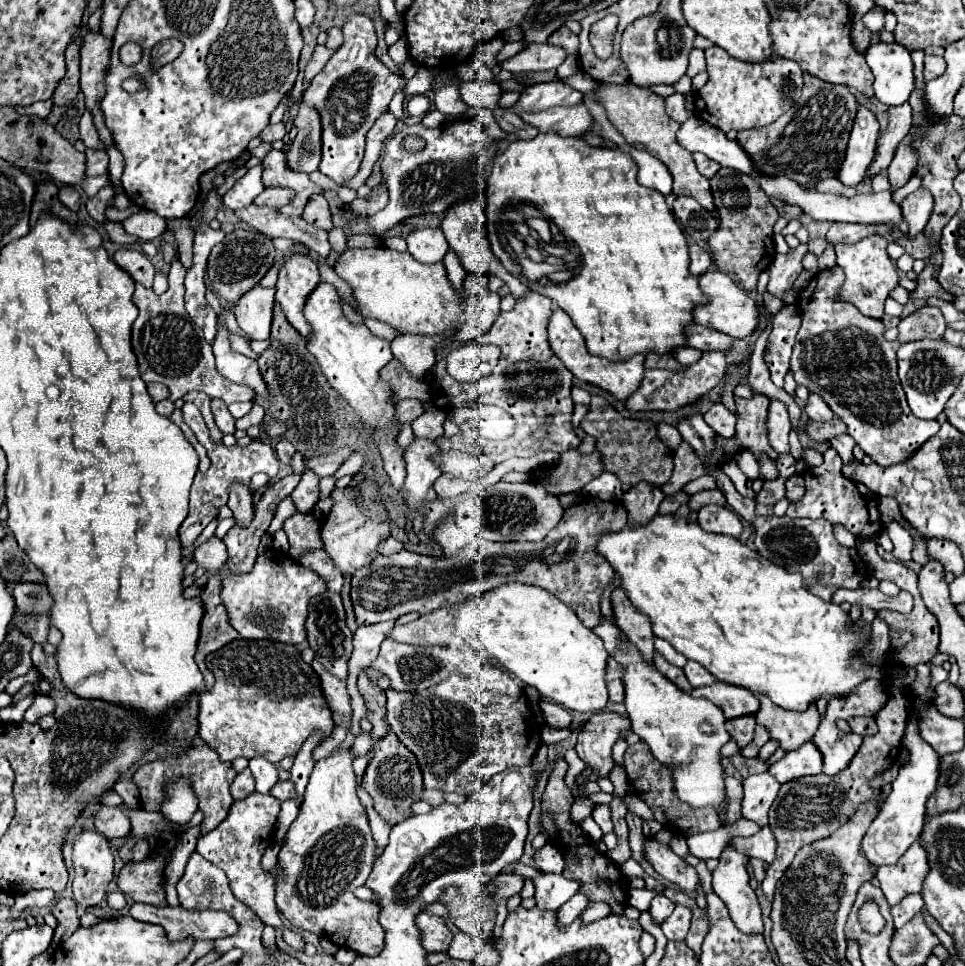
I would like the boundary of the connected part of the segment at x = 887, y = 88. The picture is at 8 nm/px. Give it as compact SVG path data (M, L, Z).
M874 44L866 50L866 62L874 74L874 94L886 106L908 102L914 92L914 66L910 52L900 44Z

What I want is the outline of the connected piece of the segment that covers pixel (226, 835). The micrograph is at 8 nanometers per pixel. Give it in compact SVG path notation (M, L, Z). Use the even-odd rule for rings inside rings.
M254 792L248 798L234 802L228 818L198 840L196 852L226 872L234 896L246 906L250 906L264 924L284 928L274 904L274 878L272 874L266 874L260 868L260 858L264 850L272 844L272 830L278 812L280 812L280 800L276 800L274 796Z

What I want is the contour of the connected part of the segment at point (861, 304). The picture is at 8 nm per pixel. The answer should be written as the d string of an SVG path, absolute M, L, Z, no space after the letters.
M866 236L856 244L840 244L836 248L836 264L844 270L846 282L842 288L842 298L848 298L864 316L882 318L884 302L890 292L898 286L898 272L886 254L886 240L882 236Z

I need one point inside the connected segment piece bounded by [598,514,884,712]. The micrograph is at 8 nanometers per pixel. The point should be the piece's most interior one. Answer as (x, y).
(719, 603)

